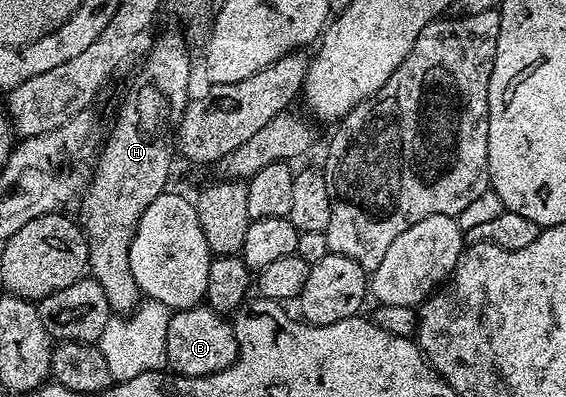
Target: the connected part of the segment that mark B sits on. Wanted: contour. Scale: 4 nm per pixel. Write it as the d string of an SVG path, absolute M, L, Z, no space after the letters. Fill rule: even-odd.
M206 304L177 309L170 320L170 328L166 328L167 369L183 378L201 378L233 366L240 349L233 323L228 321L225 315Z

